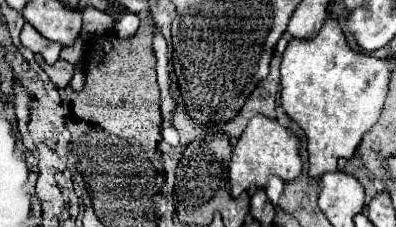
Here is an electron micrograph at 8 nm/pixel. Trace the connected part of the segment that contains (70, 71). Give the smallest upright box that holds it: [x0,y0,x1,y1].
[36,55,74,87]

